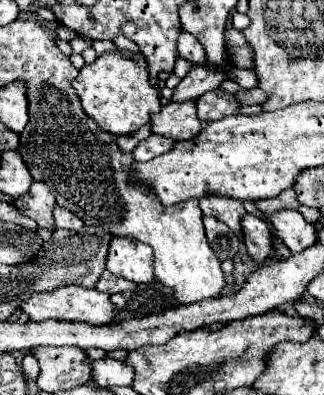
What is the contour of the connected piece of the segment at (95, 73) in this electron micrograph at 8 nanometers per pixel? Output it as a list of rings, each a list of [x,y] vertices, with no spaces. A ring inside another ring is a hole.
[[[128,51],[104,53],[92,65],[84,65],[80,75],[72,81],[74,91],[80,97],[86,115],[106,133],[112,135],[132,135],[142,125],[150,123],[150,117],[160,111],[158,91],[148,83],[146,61],[142,55],[132,55]]]

